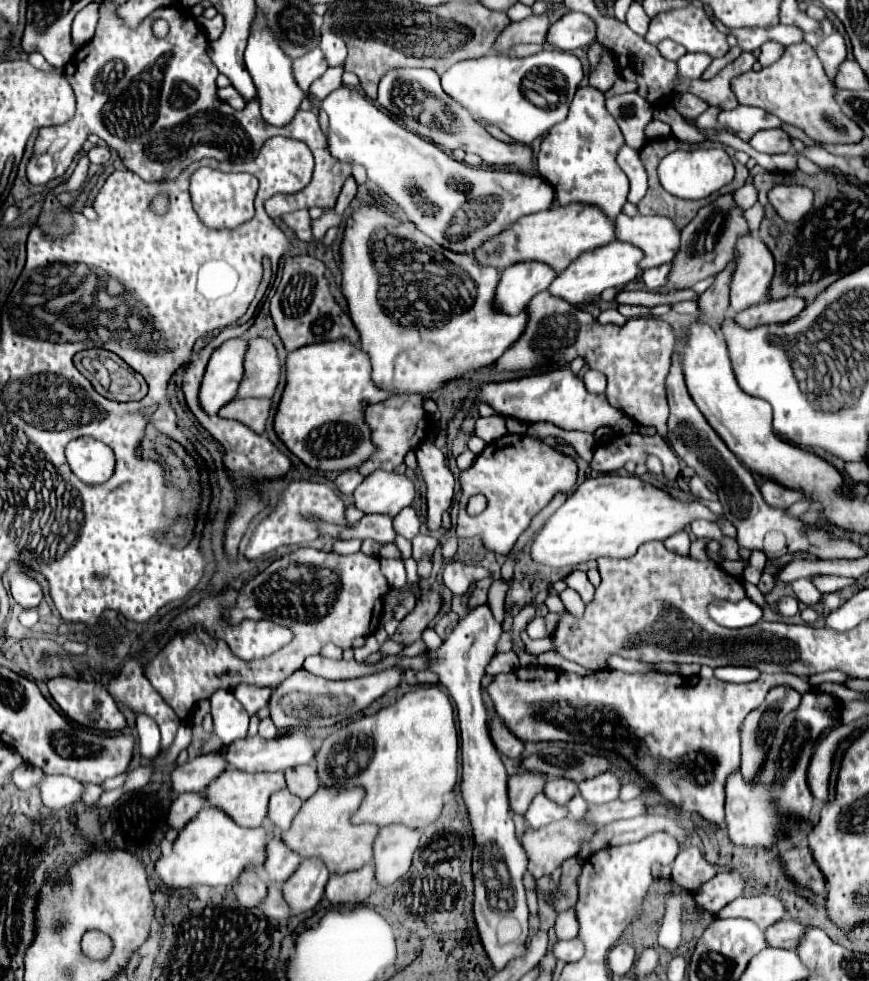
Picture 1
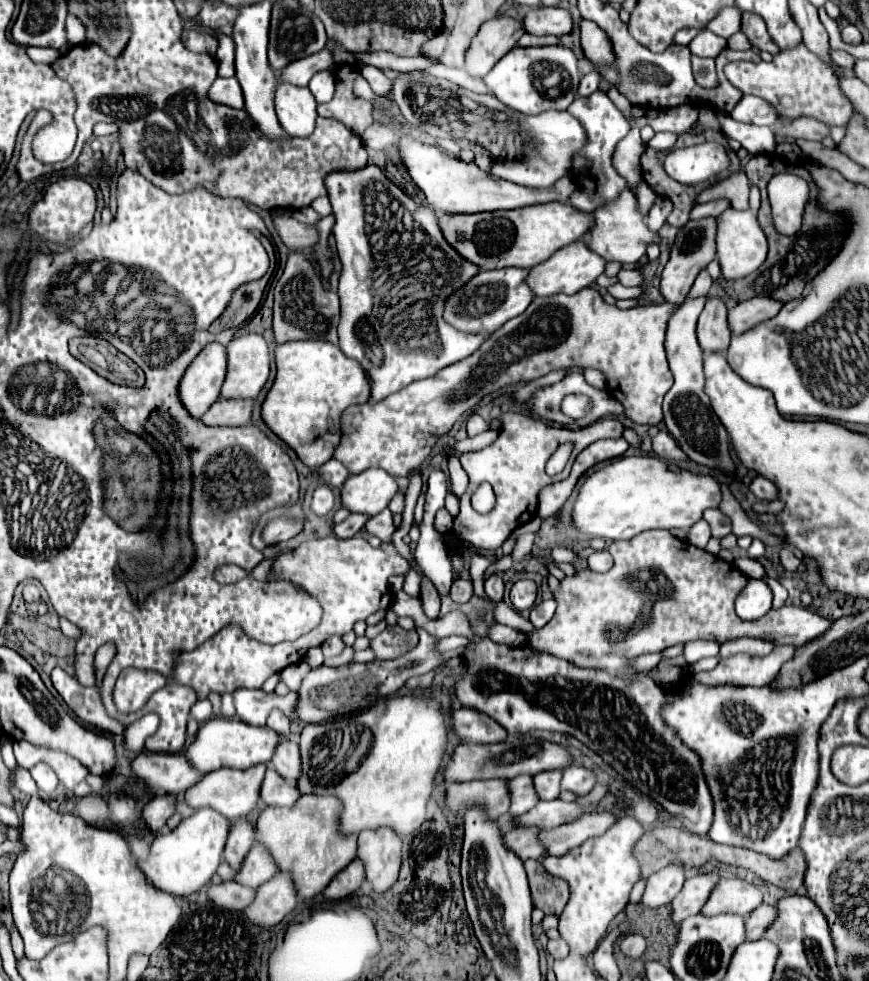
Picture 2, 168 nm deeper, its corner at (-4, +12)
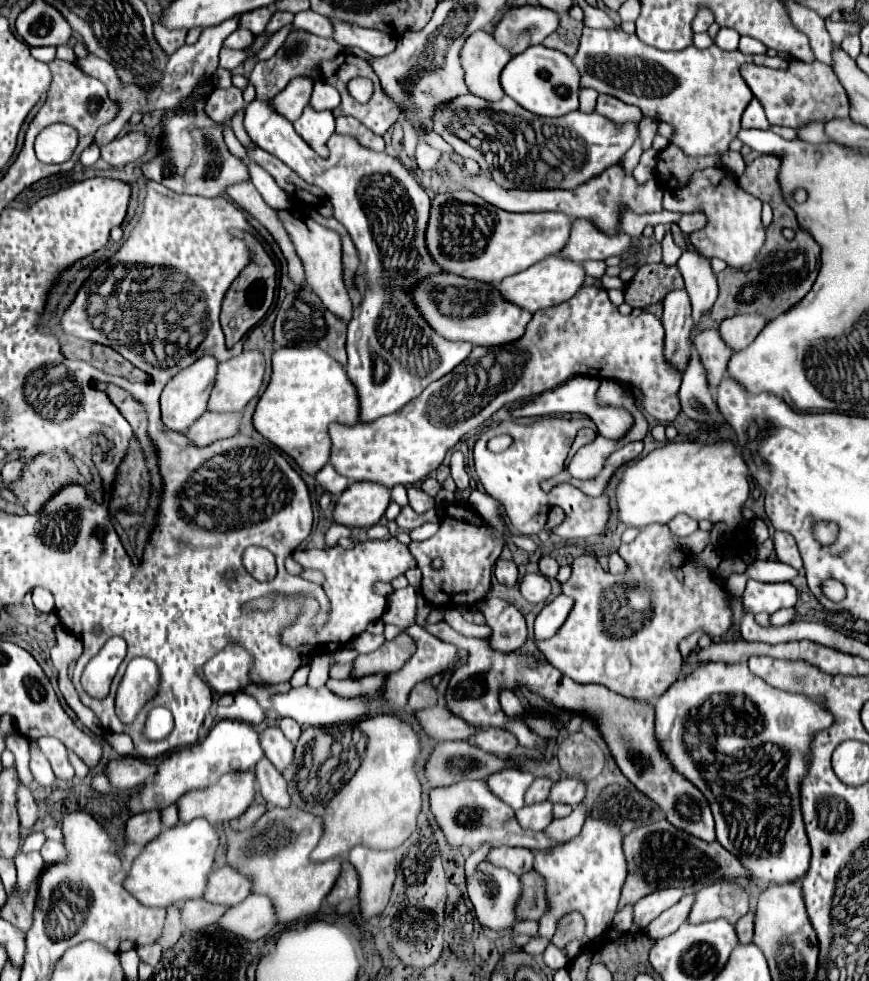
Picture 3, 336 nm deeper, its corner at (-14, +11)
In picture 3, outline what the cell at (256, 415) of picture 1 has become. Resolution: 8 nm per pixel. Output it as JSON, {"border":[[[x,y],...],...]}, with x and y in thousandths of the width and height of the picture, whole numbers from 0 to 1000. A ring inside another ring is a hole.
{"border":[[[239,419],[216,437],[214,443],[228,456],[237,456],[239,452],[246,452],[249,448],[269,445],[276,437],[276,429],[278,429],[278,419],[272,419],[272,421],[242,421]]]}

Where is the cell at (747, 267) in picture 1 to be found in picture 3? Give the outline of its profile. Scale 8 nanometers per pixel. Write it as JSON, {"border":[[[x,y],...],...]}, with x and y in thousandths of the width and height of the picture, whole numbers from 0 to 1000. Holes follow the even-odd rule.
{"border":[[[831,170],[803,174],[801,182],[796,182],[796,191],[792,191],[792,195],[783,195],[783,199],[778,199],[776,195],[766,195],[764,213],[785,217],[812,217],[815,229],[810,231],[810,235],[796,240],[794,248],[803,258],[826,262],[845,274],[858,274],[863,268],[870,266],[870,260],[875,260],[875,254],[879,252],[881,233],[877,229],[877,205],[854,195],[847,182]]]}

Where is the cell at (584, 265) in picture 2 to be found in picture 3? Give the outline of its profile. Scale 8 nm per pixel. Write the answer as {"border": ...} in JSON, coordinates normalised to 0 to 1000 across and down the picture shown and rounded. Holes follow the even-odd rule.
{"border":[[[633,260],[631,264],[624,264],[621,268],[608,272],[605,276],[598,276],[575,286],[573,293],[580,297],[580,301],[585,301],[585,305],[589,305],[591,309],[598,309],[598,313],[614,319],[621,313],[635,313],[661,303],[663,297],[672,291],[672,282],[674,282],[674,276],[667,268],[651,264],[647,260]]]}

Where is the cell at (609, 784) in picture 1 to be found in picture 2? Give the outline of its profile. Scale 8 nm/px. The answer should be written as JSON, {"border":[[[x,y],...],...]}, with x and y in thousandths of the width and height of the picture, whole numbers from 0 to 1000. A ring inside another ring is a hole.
{"border":[[[654,781],[649,783],[647,789],[647,805],[661,807],[663,811],[672,811],[684,803],[686,795],[681,791],[679,785],[670,783],[670,781]]]}

